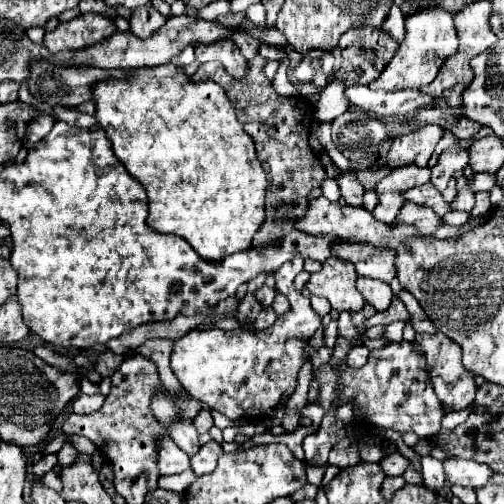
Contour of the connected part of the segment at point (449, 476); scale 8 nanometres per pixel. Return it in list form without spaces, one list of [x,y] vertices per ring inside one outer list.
[[[446,458],[444,470],[446,470],[446,480],[450,484],[460,484],[470,488],[484,486],[492,474],[488,466],[482,466],[474,460],[460,460],[460,458]]]

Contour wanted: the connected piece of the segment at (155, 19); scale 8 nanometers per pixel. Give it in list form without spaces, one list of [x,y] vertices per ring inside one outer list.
[[[142,6],[132,12],[128,22],[132,34],[138,34],[138,38],[148,38],[154,30],[158,30],[166,22],[166,18],[154,6]]]

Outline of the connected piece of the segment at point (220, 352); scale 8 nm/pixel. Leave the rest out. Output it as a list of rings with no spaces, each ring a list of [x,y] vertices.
[[[296,254],[276,270],[276,290],[290,298],[292,310],[264,332],[252,334],[246,330],[204,328],[192,330],[174,342],[170,366],[182,388],[192,394],[192,398],[222,412],[230,420],[256,422],[276,408],[282,394],[290,396],[294,392],[298,370],[308,358],[302,346],[320,326],[320,316],[310,308],[310,300],[298,294],[292,284],[296,274],[302,272],[302,264],[302,254]]]

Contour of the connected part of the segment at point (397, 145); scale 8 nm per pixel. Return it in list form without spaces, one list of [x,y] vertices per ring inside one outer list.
[[[428,124],[422,130],[394,138],[394,146],[388,152],[388,166],[398,168],[404,164],[426,166],[434,154],[434,146],[444,136],[444,126]]]

